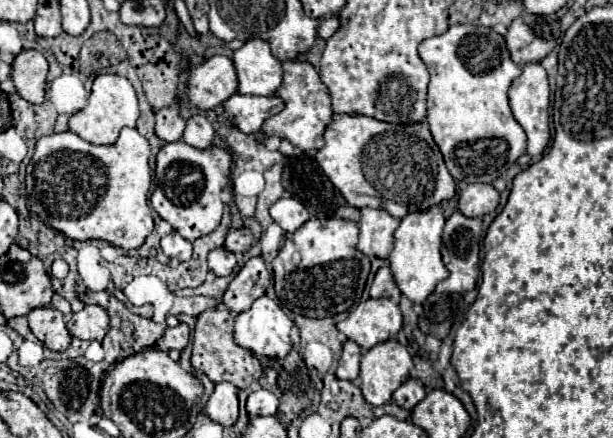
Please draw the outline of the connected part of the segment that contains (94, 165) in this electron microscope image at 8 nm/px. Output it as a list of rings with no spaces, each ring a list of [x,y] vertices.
[[[124,127],[116,143],[112,145],[88,143],[72,131],[40,137],[36,143],[36,153],[26,169],[28,207],[46,225],[64,233],[68,239],[76,241],[102,239],[124,251],[138,249],[154,229],[152,209],[148,207],[148,189],[152,179],[148,159],[150,159],[148,141],[136,129],[130,127]]]

